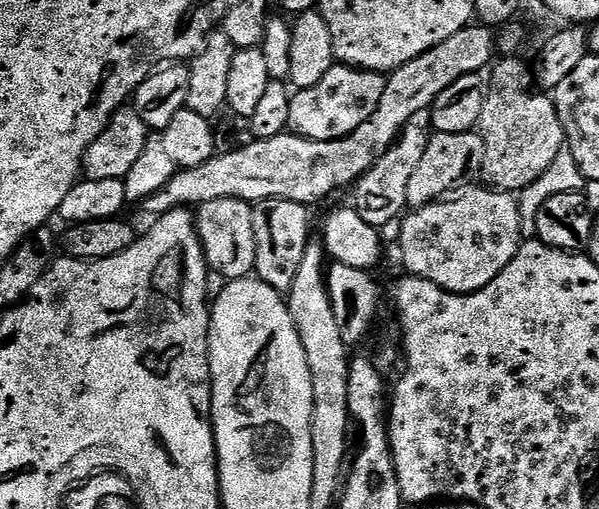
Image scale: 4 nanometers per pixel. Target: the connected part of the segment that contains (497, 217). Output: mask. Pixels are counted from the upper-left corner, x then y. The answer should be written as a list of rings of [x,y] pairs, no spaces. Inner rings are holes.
[[[483,184],[472,185],[420,210],[411,210],[402,222],[399,254],[407,269],[404,271],[454,294],[472,294],[485,288],[517,256],[525,238],[518,197]]]

